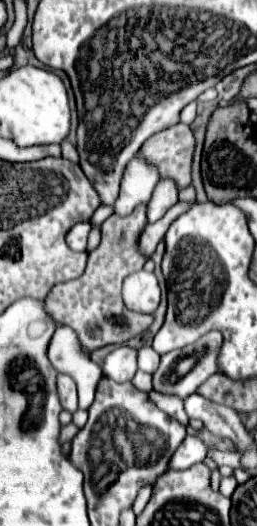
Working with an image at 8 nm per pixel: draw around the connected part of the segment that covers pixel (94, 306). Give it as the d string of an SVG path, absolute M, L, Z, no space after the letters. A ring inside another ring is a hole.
M138 206L126 218L112 214L102 224L100 246L88 254L88 266L84 274L64 284L56 284L44 302L46 312L50 314L50 318L54 318L56 324L70 324L70 328L78 334L84 354L92 354L94 350L108 344L124 344L152 324L152 316L128 310L120 294L122 280L128 274L138 272L146 262L146 258L138 252L138 234L144 226L146 206Z

